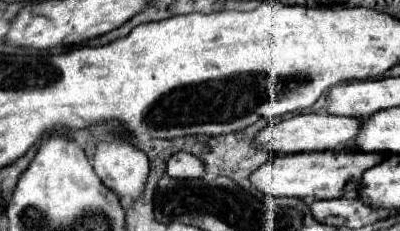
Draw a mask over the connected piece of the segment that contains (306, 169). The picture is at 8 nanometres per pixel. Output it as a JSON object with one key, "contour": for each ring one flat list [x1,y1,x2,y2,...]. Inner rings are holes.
{"contour":[[343,150,339,152,297,152,297,154,281,154,281,156,273,156,267,164,263,164,261,168,257,168,255,172,251,172,249,180,257,190,263,190,265,194,279,198,279,196,287,196,287,198,301,198,301,200,323,200,323,198,345,198,345,196,353,196,353,186,357,186,357,178,361,178,361,174,373,166,373,162,379,162,381,158,373,158,373,154,345,154]]}

